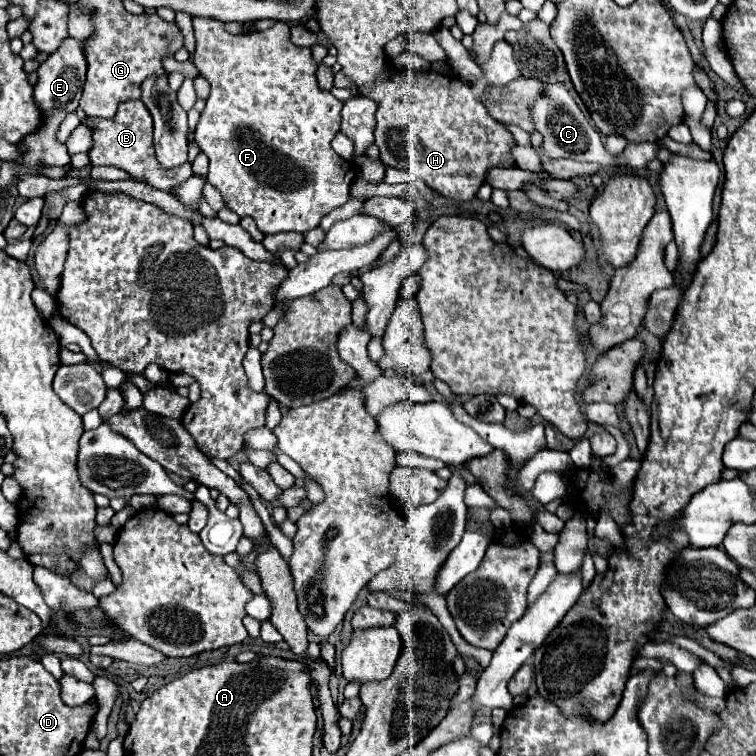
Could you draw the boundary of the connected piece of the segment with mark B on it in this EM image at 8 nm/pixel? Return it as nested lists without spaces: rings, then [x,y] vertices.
[[[126,101],[112,119],[86,119],[86,125],[94,129],[94,145],[88,151],[92,165],[118,167],[136,181],[144,181],[162,191],[176,191],[188,177],[192,177],[192,164],[189,162],[172,169],[160,169],[160,165],[156,165],[152,145],[152,117],[148,117],[148,109],[144,109],[142,101]]]

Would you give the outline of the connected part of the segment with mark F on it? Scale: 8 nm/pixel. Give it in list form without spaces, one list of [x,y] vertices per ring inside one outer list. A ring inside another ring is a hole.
[[[192,17],[192,25],[194,25],[194,37],[196,37],[196,49],[194,49],[194,65],[198,67],[200,75],[204,79],[208,79],[210,83],[210,97],[206,99],[206,107],[200,115],[200,121],[196,125],[196,141],[198,147],[208,155],[210,159],[210,167],[208,167],[208,175],[206,181],[210,185],[214,185],[220,195],[224,197],[224,203],[230,211],[238,213],[240,217],[252,217],[258,225],[258,229],[266,235],[266,233],[282,233],[282,231],[298,231],[298,233],[308,233],[310,229],[318,227],[322,217],[328,215],[332,209],[344,205],[348,201],[350,195],[350,185],[356,177],[356,165],[350,161],[340,163],[340,157],[332,151],[330,141],[332,137],[338,133],[340,129],[340,109],[342,109],[342,101],[338,101],[332,93],[328,91],[320,91],[320,87],[316,85],[316,63],[312,59],[310,49],[304,47],[296,47],[290,41],[290,27],[286,23],[274,23],[270,29],[266,31],[254,31],[254,33],[246,33],[246,35],[230,35],[224,29],[224,23],[218,19],[204,19],[204,17]]]

